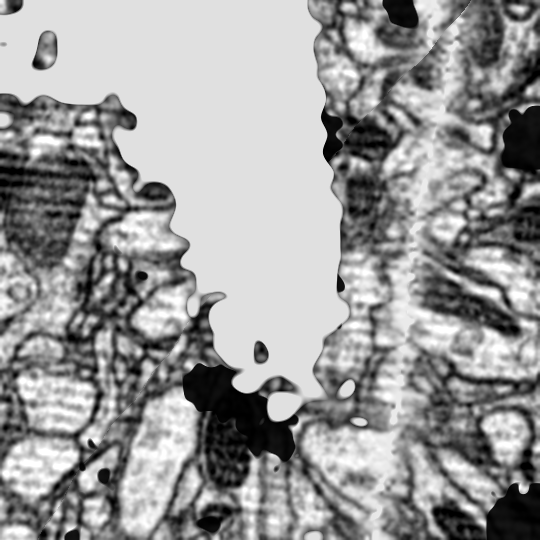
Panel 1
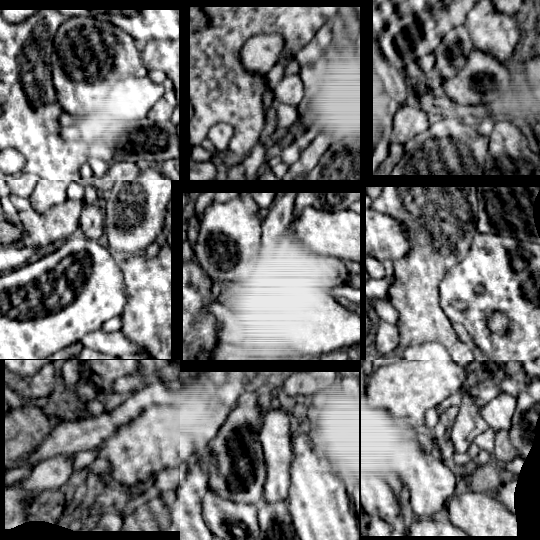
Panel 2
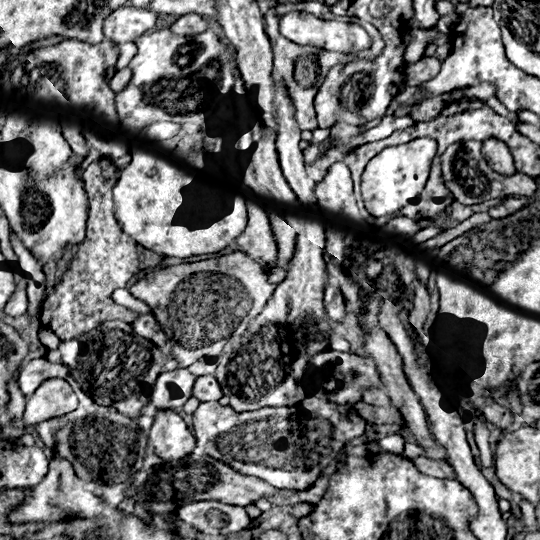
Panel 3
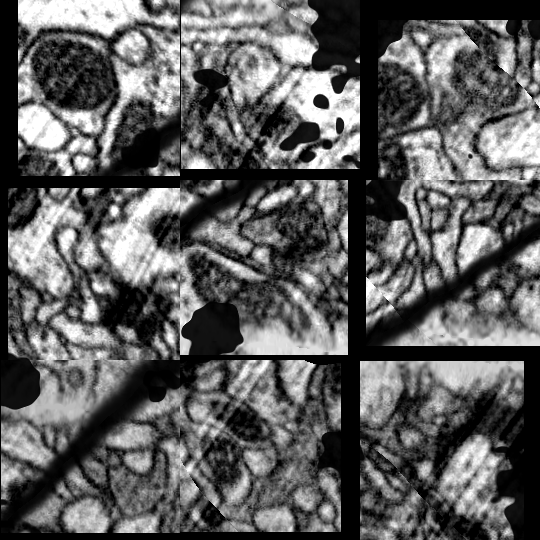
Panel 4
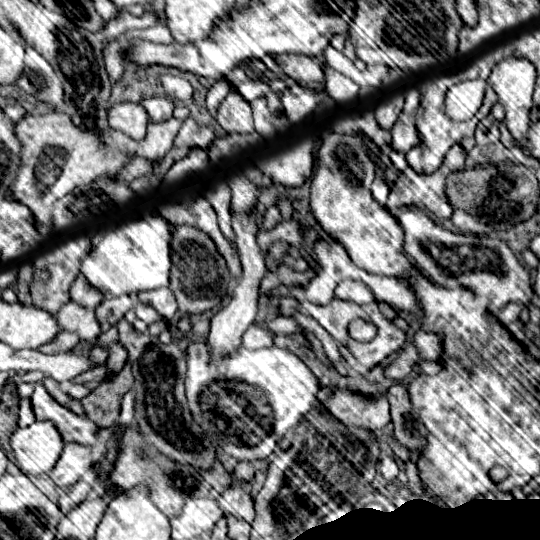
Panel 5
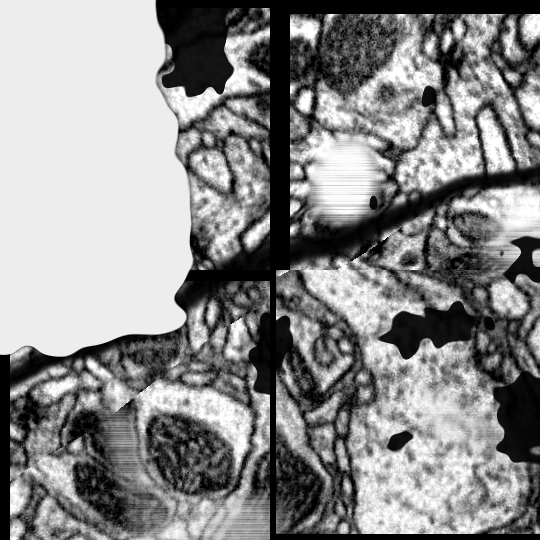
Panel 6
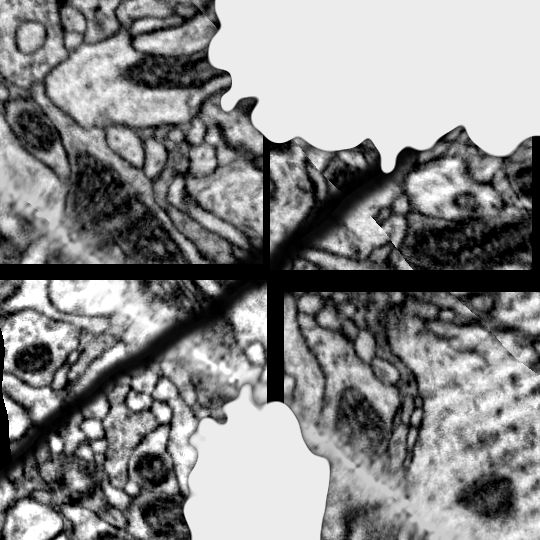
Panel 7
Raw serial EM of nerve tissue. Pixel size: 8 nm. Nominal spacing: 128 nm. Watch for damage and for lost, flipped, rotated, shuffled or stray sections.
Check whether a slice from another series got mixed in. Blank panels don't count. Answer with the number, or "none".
3

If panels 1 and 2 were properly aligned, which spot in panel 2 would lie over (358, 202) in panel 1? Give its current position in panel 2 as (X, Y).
(133, 196)

